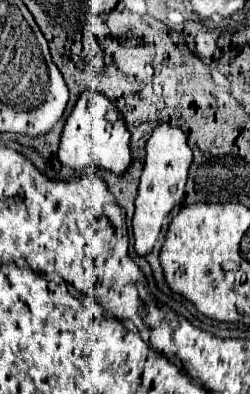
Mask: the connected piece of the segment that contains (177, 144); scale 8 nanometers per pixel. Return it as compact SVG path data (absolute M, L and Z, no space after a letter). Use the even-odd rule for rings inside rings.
M160 125L154 129L152 137L146 143L146 163L140 177L140 189L136 199L136 213L132 219L134 227L134 249L140 257L146 257L158 239L162 223L166 215L174 209L174 205L186 195L188 171L192 165L192 149L186 143L186 135L170 125Z

